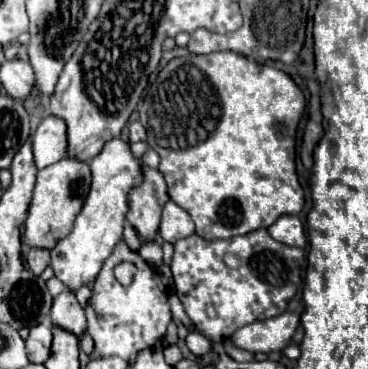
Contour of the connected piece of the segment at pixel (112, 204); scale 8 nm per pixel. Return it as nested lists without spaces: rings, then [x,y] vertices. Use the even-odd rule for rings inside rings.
[[[120,138],[110,140],[102,148],[102,152],[96,158],[92,158],[88,164],[92,170],[90,194],[82,206],[82,212],[74,222],[74,230],[64,240],[60,240],[50,252],[54,276],[70,292],[76,292],[80,286],[94,282],[98,272],[102,270],[104,260],[110,256],[116,242],[122,240],[124,218],[128,212],[128,190],[140,184],[142,180],[140,162],[132,156],[130,144],[122,142]]]

